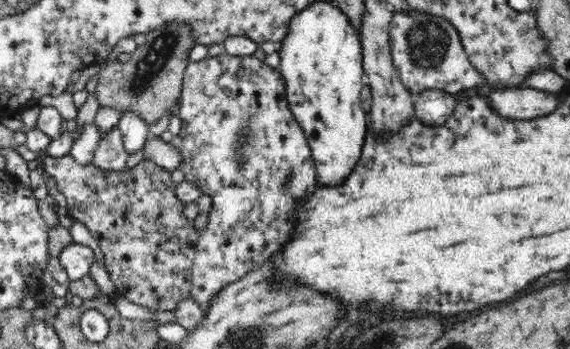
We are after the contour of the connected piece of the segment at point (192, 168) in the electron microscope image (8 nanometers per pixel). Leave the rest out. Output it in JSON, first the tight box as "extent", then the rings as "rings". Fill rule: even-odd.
{"extent":[171,52,316,311],"rings":[[[222,52],[217,56],[208,55],[205,59],[197,62],[189,61],[184,73],[181,95],[177,101],[179,107],[178,117],[181,119],[182,124],[180,132],[171,143],[182,152],[180,168],[185,173],[184,179],[191,183],[198,183],[202,195],[211,195],[212,197],[212,206],[208,211],[208,223],[203,230],[199,231],[196,254],[192,265],[193,285],[191,287],[191,296],[195,298],[195,302],[205,311],[209,308],[211,299],[214,299],[214,296],[218,295],[223,287],[236,283],[243,279],[245,275],[256,270],[264,261],[271,259],[277,252],[277,249],[283,245],[287,235],[293,231],[297,201],[311,195],[315,191],[316,167],[310,145],[308,144],[308,137],[292,116],[289,106],[287,106],[287,98],[285,98],[283,89],[284,82],[280,78],[277,68],[270,67],[261,59],[255,58],[255,56],[245,55],[239,57]]]}

